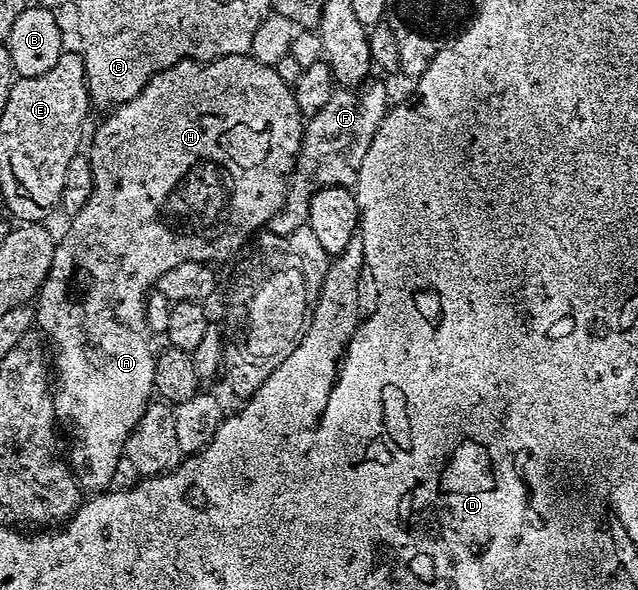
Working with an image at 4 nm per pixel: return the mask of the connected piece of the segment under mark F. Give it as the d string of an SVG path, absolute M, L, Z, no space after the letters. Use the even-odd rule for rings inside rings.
M369 84L365 85L367 88L363 96L350 86L335 87L325 102L318 107L316 114L305 121L302 129L302 145L294 158L294 171L290 173L294 177L294 184L298 184L302 176L310 176L310 184L306 184L306 188L310 188L311 194L316 194L316 190L322 188L318 180L314 180L314 176L318 176L318 164L322 164L318 156L322 156L322 148L326 148L326 144L334 148L334 152L326 152L326 156L338 156L338 160L326 160L326 168L330 168L330 172L342 172L342 168L350 168L350 160L357 160L359 163L362 161L360 146L367 143L378 121L388 111L385 86ZM342 160L346 160L346 164L342 164Z

